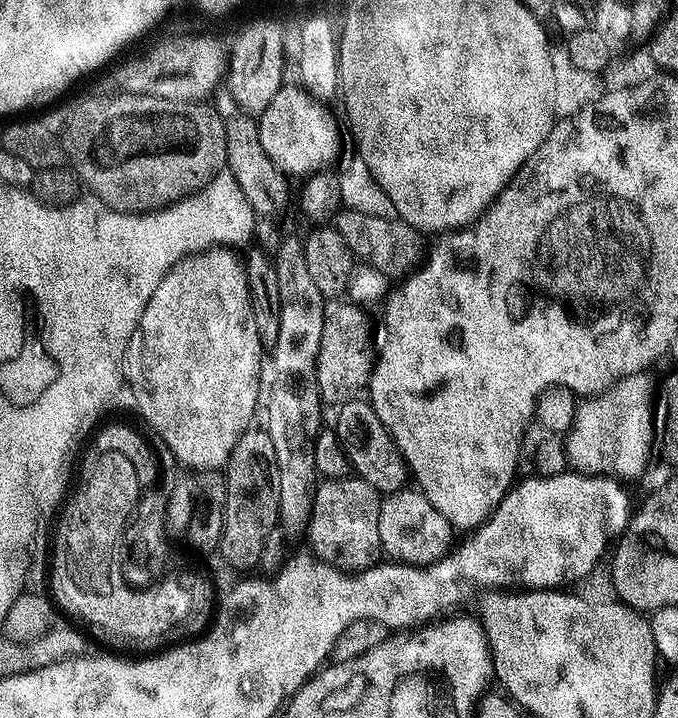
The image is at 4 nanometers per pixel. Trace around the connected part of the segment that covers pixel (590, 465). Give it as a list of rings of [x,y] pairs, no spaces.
[[[649,373],[628,375],[611,384],[605,392],[583,399],[565,435],[565,459],[569,469],[582,476],[611,476],[634,480],[646,470],[654,446],[654,386]]]

